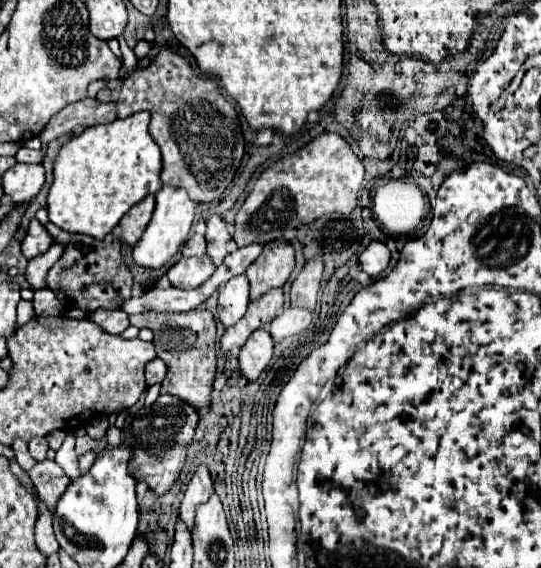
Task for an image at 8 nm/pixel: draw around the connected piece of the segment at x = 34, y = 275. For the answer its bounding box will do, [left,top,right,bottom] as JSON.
[25,243,63,291]

